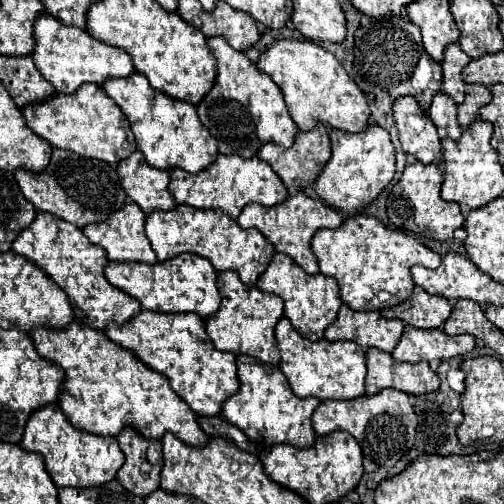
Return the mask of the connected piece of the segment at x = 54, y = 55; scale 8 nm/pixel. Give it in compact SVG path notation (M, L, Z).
M40 14L36 18L34 40L36 40L36 46L34 46L32 58L34 58L36 68L56 88L56 92L62 92L62 94L74 92L84 82L100 84L112 76L124 78L134 72L134 64L126 50L100 42L82 28L64 26L62 22L56 22L52 14Z

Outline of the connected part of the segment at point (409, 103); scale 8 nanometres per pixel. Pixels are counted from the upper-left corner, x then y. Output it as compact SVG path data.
M400 96L394 102L394 120L400 132L400 144L406 154L412 154L416 160L430 164L442 162L442 146L438 128L428 118L420 104L412 96Z

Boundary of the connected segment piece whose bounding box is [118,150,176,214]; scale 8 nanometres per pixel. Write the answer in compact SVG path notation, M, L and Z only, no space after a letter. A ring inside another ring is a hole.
M140 150L118 162L118 174L126 194L146 214L154 210L172 210L176 206L172 194L168 192L168 172L150 166Z

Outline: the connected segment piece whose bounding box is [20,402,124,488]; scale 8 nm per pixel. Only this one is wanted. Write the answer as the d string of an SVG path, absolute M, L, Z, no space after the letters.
M52 402L52 406L44 406L30 414L20 446L24 450L38 452L44 456L46 470L58 488L100 486L104 482L114 480L118 468L124 464L124 452L120 450L120 444L114 436L100 436L74 428L58 408L58 402Z

